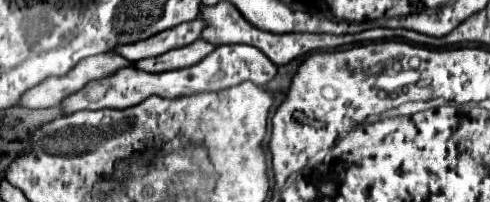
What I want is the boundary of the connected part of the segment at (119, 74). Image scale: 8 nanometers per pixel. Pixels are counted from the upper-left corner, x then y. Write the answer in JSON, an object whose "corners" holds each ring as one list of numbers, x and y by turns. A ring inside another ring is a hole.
{"corners":[[224,45,224,47,216,47,210,55,204,57,204,61,200,61,192,67,176,69,176,71,144,73,144,71,138,71,132,67,124,67,124,71,116,71,116,75,96,79,96,81,88,83,86,87,82,87,80,91,68,95,66,99,62,99,60,109,64,115,72,115,80,109,106,109,106,107,126,109,126,107,140,103,142,99,146,99,150,95,174,99,174,97,192,95,198,91,226,89,226,87,238,85,242,81,252,81,254,85,266,85,274,75,276,75,276,65,260,49,248,47,248,45]]}

